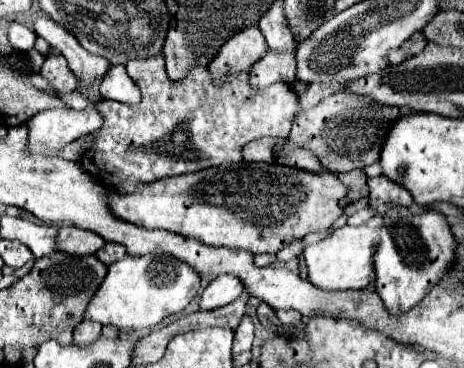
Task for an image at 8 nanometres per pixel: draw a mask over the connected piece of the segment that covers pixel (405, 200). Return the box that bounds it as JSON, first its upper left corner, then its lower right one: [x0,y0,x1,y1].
[367,175,413,209]

